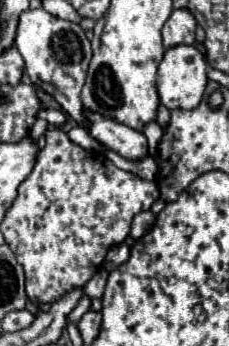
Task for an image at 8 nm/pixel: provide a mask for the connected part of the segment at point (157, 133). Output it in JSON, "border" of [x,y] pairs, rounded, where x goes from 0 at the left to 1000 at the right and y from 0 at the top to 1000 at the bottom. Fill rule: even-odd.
{"border":[[[672,350],[629,367],[624,387],[646,405],[651,448],[664,454],[681,451],[690,439],[686,425],[707,399],[712,373],[681,350]]]}

